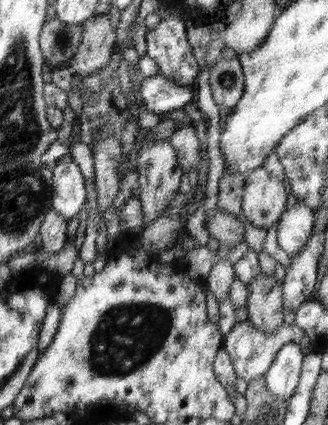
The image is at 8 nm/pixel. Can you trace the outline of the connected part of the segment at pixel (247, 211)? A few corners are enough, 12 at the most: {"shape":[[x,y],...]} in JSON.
{"shape":[[263,165],[245,178],[241,211],[268,229],[285,213],[286,179]]}

